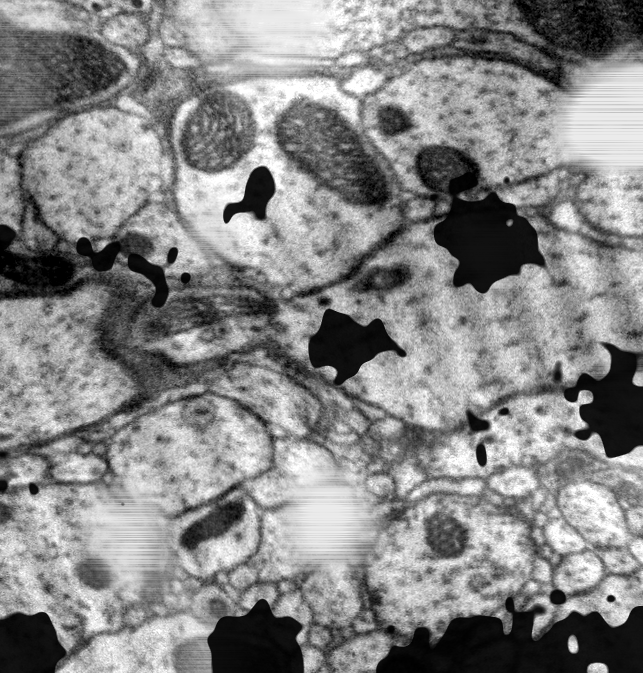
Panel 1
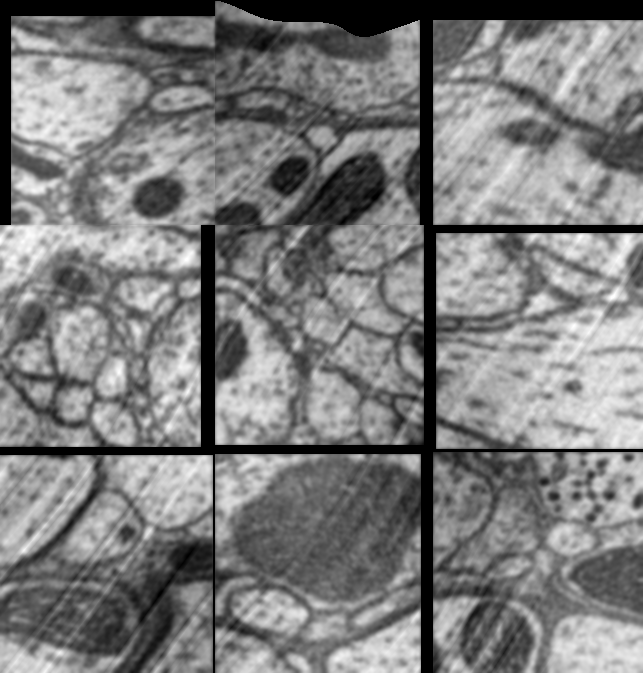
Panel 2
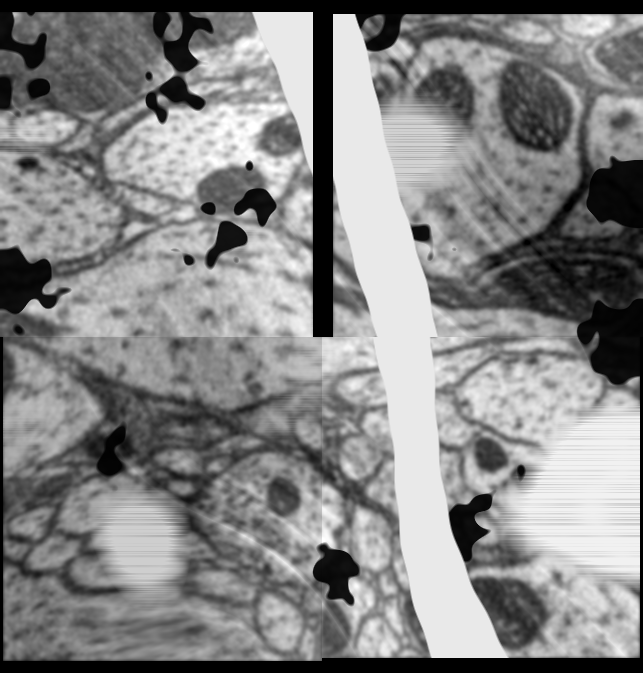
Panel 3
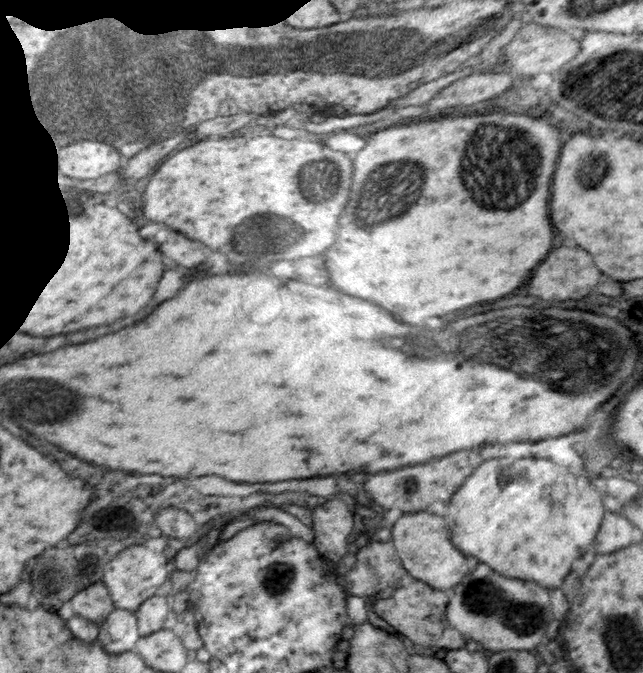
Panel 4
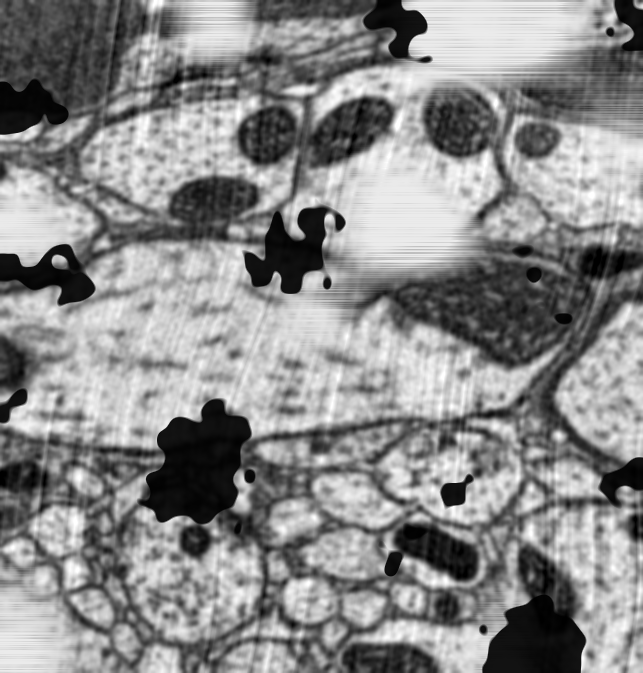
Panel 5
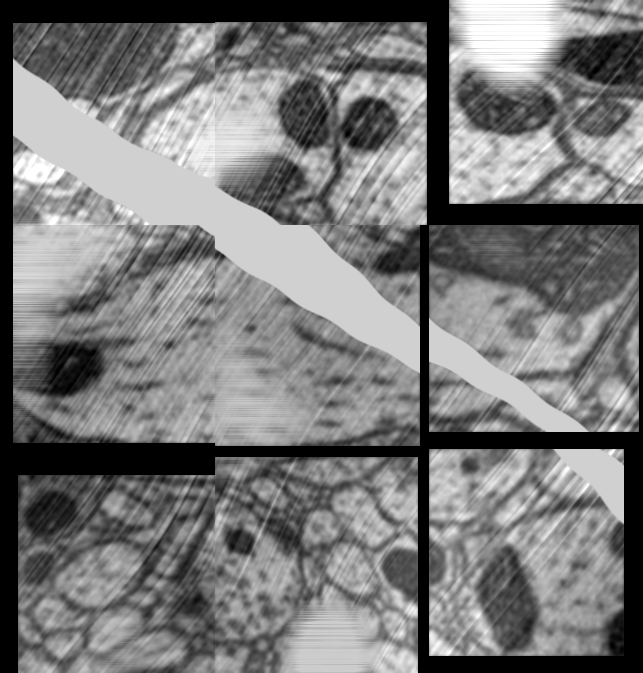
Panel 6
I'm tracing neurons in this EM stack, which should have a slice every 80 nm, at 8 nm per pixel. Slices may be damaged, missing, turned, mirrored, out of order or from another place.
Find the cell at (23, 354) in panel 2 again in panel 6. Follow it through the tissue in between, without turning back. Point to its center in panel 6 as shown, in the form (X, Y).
(51, 615)

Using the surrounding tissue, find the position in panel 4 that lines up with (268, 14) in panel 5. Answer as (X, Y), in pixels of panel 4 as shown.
(327, 65)

